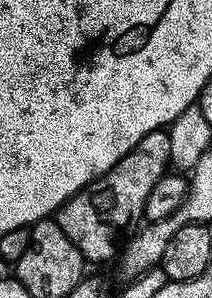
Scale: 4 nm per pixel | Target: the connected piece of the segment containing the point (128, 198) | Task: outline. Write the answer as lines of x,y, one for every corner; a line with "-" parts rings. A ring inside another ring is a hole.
156,129
143,137
110,171
91,181
85,189
78,190
66,204
61,205
54,219
58,227
66,231
66,239
78,247
85,262
108,261
115,253
117,256
122,242
137,232
144,216
146,199
150,199
150,190
169,169
170,139
164,129

